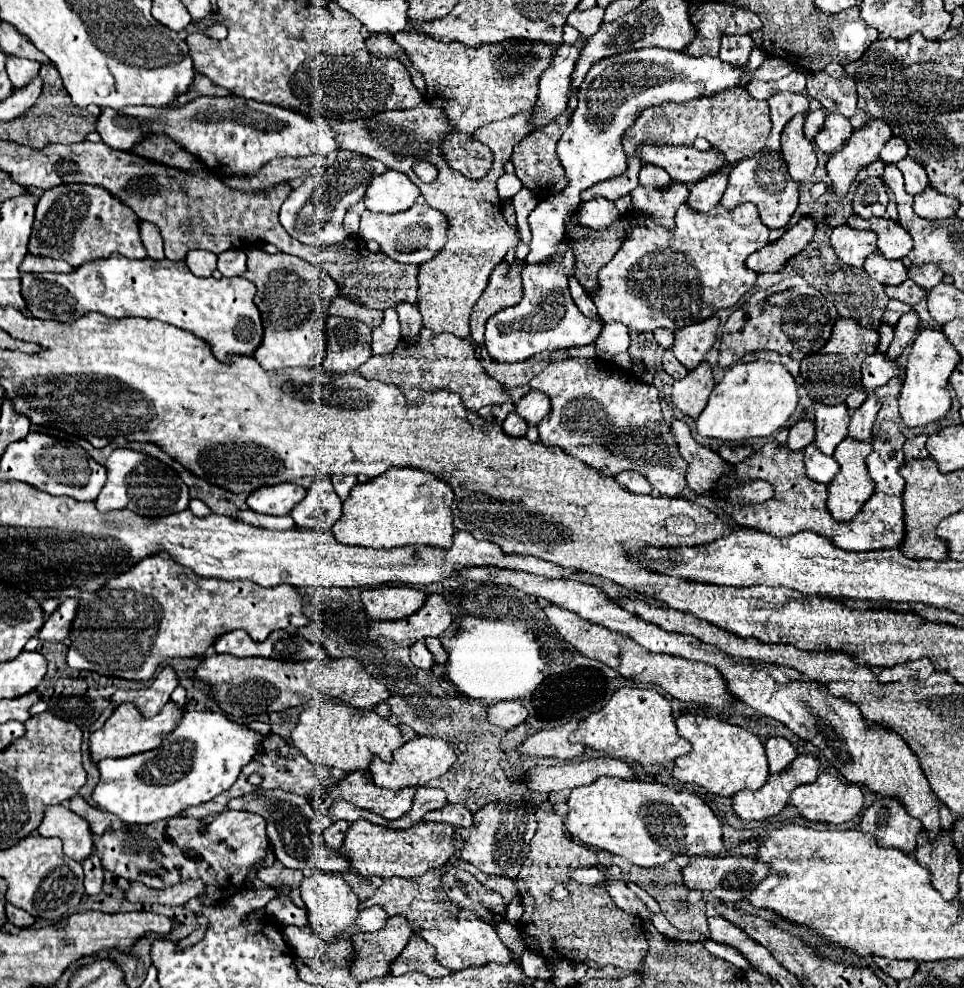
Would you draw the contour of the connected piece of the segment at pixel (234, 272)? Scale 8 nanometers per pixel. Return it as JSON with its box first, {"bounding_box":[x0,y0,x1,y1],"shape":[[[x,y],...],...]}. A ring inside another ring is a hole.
{"bounding_box":[217,250,247,278],"shape":[[[227,250],[223,254],[219,254],[219,262],[217,262],[217,270],[225,276],[225,278],[233,278],[233,276],[243,276],[245,268],[247,268],[247,254],[243,250]]]}

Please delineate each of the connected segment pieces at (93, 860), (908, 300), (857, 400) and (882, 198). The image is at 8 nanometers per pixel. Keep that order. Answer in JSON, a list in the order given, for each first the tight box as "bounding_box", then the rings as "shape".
[{"bounding_box":[81,854,105,896],"shape":[[[91,854],[81,864],[83,864],[83,870],[85,870],[85,892],[89,896],[99,894],[101,892],[101,886],[103,886],[103,874],[105,874],[99,856],[97,854]]]},{"bounding_box":[885,280,927,306],"shape":[[[905,280],[903,284],[897,284],[897,286],[885,286],[885,294],[893,300],[901,300],[909,306],[915,306],[921,298],[927,296],[927,290],[917,286],[913,280]]]},{"bounding_box":[845,388,869,412],"shape":[[[857,388],[857,390],[847,398],[847,402],[845,402],[845,404],[849,406],[849,410],[851,410],[851,412],[855,412],[855,410],[857,410],[865,400],[867,400],[867,396],[869,396],[869,392],[865,392],[863,388]]]},{"bounding_box":[853,176,887,218],"shape":[[[867,176],[857,184],[853,196],[853,210],[861,218],[883,216],[887,210],[887,192],[883,188],[883,180],[877,176]]]}]

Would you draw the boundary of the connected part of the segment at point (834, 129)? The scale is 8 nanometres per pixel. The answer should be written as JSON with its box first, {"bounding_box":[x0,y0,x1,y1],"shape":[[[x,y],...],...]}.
{"bounding_box":[813,114,853,154],"shape":[[[827,114],[823,130],[815,136],[813,142],[819,152],[831,154],[831,152],[837,152],[845,144],[845,140],[851,136],[851,132],[853,132],[853,126],[845,116]]]}

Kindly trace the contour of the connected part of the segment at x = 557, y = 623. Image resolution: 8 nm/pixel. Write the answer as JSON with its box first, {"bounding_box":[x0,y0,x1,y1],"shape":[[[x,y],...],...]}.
{"bounding_box":[545,606,733,712],"shape":[[[547,606],[545,616],[555,626],[555,630],[561,634],[563,640],[567,640],[579,654],[587,658],[595,658],[609,668],[617,670],[623,678],[631,682],[641,682],[641,684],[651,684],[651,686],[661,686],[669,696],[681,700],[681,702],[695,702],[695,704],[707,704],[711,708],[719,708],[721,712],[729,710],[729,704],[733,696],[729,694],[721,674],[717,672],[715,666],[703,664],[703,662],[691,662],[679,656],[671,654],[653,654],[635,644],[631,638],[623,634],[615,634],[603,626],[591,624],[567,610],[561,610],[557,606]]]}

